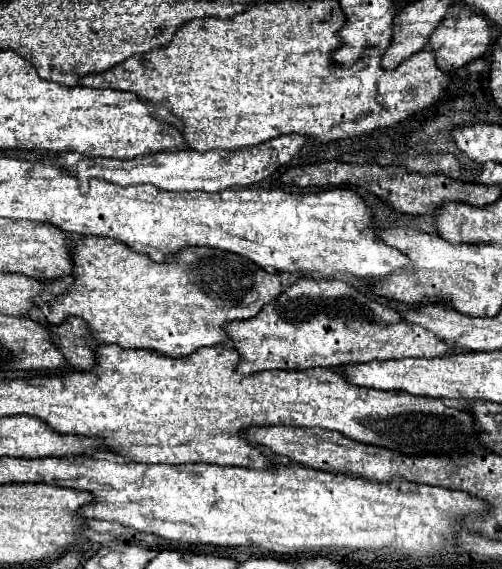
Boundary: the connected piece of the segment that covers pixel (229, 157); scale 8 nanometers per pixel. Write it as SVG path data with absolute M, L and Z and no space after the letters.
M281 135L275 139L269 139L261 145L255 147L247 147L241 151L205 151L205 153L197 153L193 149L179 149L179 151L163 151L163 153L155 153L155 155L147 155L147 157L135 157L129 161L119 161L119 159L81 159L79 165L73 167L65 167L69 171L73 171L83 183L87 183L91 177L99 177L117 185L137 185L137 183L151 183L155 187L161 189L169 189L169 191L207 191L207 193L215 193L215 191L223 191L229 189L233 185L253 185L259 183L263 179L267 179L271 173L275 173L281 165L289 163L297 151L303 147L305 137L303 135Z

